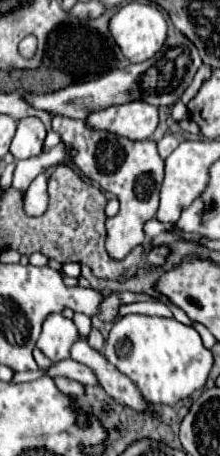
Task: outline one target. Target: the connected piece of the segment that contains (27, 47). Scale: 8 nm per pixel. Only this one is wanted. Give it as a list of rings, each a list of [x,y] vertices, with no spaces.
[[[26,36],[26,38],[20,42],[18,50],[20,50],[20,54],[22,54],[24,58],[32,58],[34,52],[36,52],[36,38],[34,38],[34,36]]]

